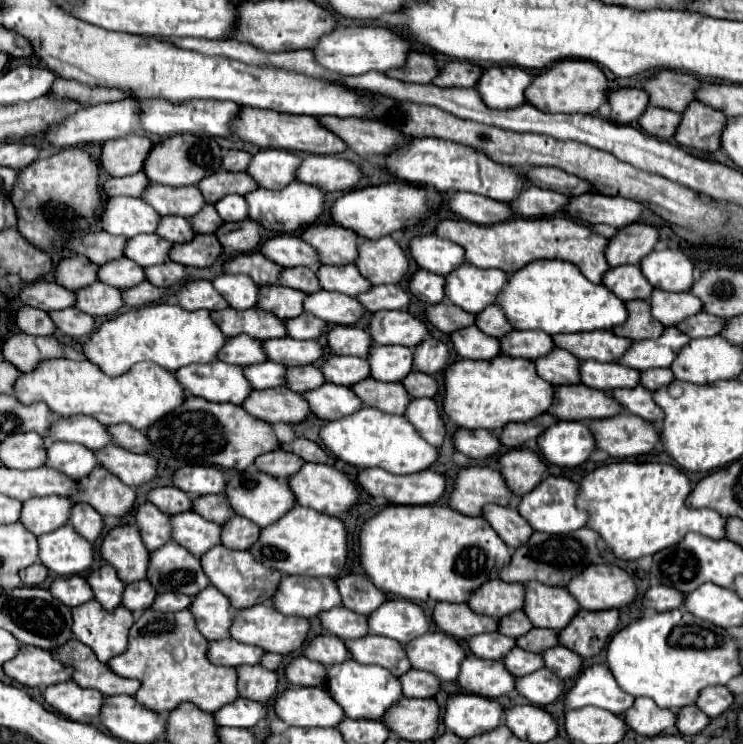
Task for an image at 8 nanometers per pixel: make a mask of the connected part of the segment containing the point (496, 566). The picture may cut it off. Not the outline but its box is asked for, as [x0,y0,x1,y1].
[359,504,511,602]

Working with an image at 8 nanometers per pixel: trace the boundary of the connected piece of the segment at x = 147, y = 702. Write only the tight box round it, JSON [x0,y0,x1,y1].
[107,610,239,714]

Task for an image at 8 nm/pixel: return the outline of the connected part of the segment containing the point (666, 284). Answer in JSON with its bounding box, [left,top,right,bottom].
[639,250,693,292]

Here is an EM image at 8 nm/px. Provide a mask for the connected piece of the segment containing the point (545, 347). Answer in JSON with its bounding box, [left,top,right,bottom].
[499,330,553,360]

